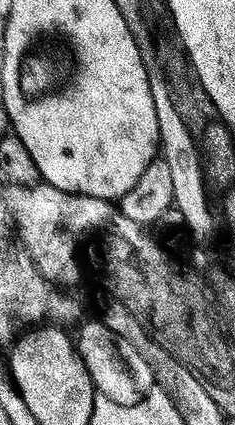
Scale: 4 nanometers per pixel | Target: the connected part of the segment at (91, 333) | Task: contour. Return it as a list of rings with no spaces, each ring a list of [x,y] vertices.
[[[104,320],[87,321],[80,326],[81,334],[76,334],[75,344],[77,352],[81,354],[83,363],[91,375],[94,390],[100,396],[120,405],[134,405],[141,400],[143,391],[154,384],[151,367],[145,361],[144,355],[127,339],[108,329]]]

